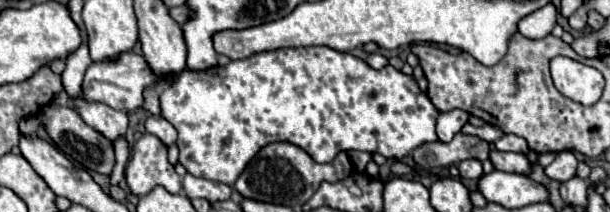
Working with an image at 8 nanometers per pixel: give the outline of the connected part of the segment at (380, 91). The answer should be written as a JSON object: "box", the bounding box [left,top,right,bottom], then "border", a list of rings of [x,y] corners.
{"box":[161,47,437,185],"border":[[[329,47],[277,49],[231,61],[225,67],[211,67],[207,71],[185,69],[177,77],[177,83],[169,83],[161,93],[161,111],[179,131],[179,163],[195,177],[227,185],[235,183],[261,147],[277,141],[301,147],[317,163],[329,163],[339,151],[349,149],[367,153],[379,151],[383,157],[401,159],[415,147],[437,139],[437,111],[429,97],[419,91],[413,77],[403,75],[391,65],[375,71],[363,59]]]}

